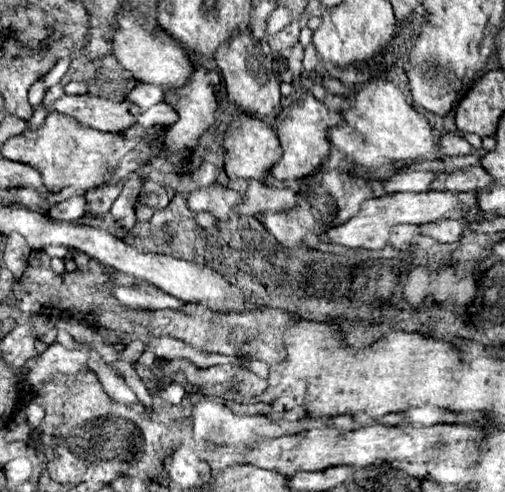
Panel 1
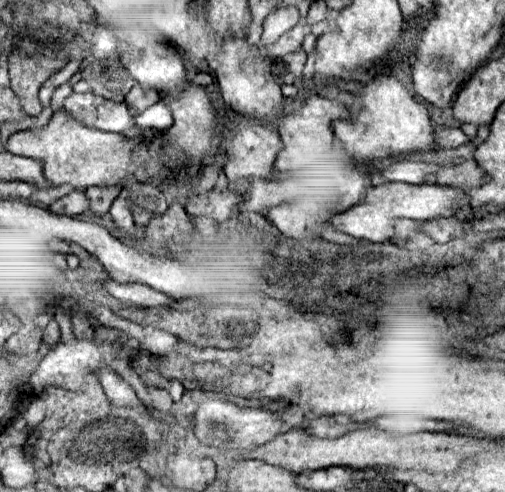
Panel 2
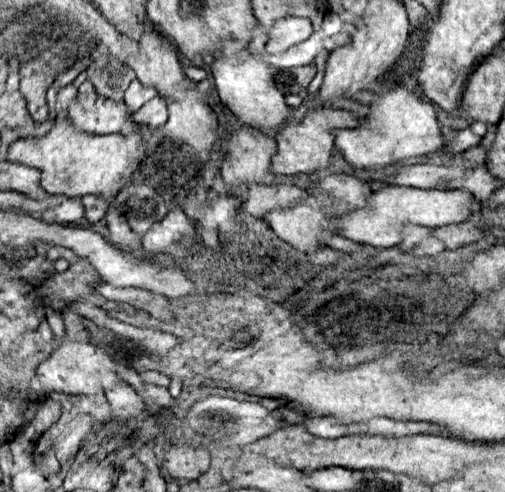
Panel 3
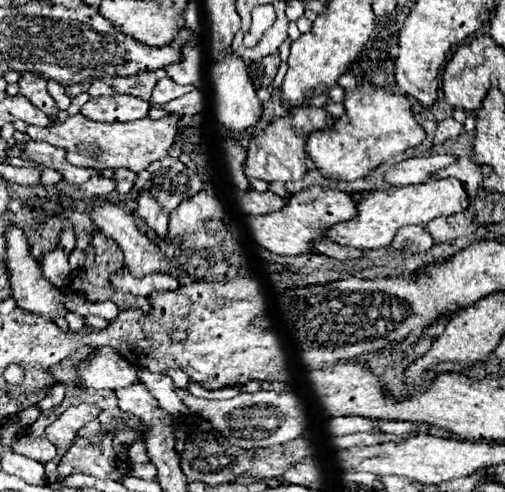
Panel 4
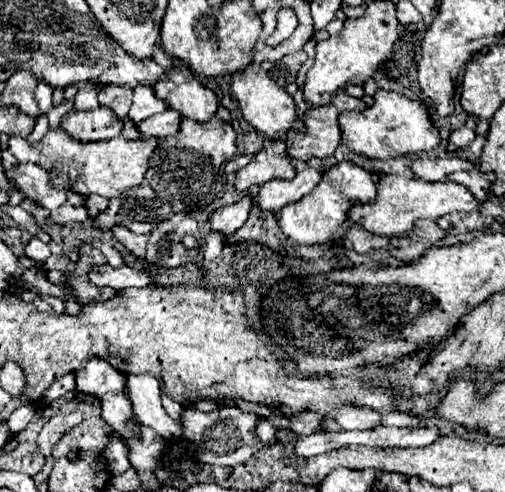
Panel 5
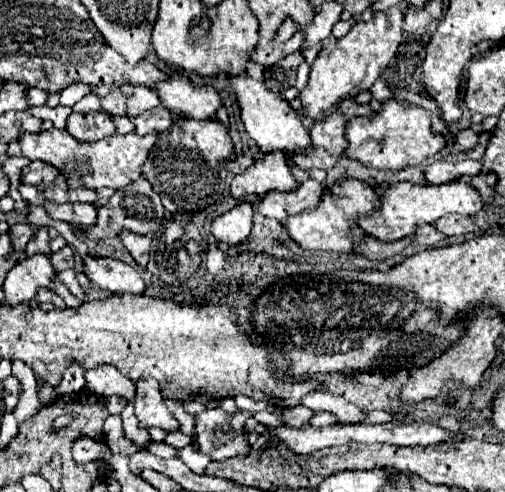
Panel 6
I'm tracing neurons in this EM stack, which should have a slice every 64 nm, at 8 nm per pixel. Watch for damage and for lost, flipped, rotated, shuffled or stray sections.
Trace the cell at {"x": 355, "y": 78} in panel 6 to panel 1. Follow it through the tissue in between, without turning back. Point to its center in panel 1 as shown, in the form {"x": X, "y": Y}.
{"x": 365, "y": 19}

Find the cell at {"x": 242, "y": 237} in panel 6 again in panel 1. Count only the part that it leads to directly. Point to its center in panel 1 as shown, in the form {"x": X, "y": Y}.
{"x": 217, "y": 200}

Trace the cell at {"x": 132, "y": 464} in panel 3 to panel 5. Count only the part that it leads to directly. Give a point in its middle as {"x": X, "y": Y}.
{"x": 116, "y": 453}

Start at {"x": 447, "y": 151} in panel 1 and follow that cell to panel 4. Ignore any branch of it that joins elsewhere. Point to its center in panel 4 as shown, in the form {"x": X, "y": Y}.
{"x": 450, "y": 128}

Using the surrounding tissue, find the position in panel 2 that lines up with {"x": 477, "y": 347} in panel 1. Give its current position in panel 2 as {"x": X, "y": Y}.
{"x": 466, "y": 357}

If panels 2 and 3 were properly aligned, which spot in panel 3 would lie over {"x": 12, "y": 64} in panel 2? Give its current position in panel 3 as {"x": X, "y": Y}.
{"x": 23, "y": 63}

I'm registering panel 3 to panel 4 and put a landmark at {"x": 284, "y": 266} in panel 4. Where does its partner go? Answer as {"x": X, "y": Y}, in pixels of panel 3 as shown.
{"x": 306, "y": 265}

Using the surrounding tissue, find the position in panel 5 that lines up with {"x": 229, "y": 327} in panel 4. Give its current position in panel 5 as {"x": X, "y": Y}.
{"x": 199, "y": 329}

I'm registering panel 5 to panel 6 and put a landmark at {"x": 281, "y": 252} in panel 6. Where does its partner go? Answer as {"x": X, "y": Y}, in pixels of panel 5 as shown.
{"x": 274, "y": 247}

